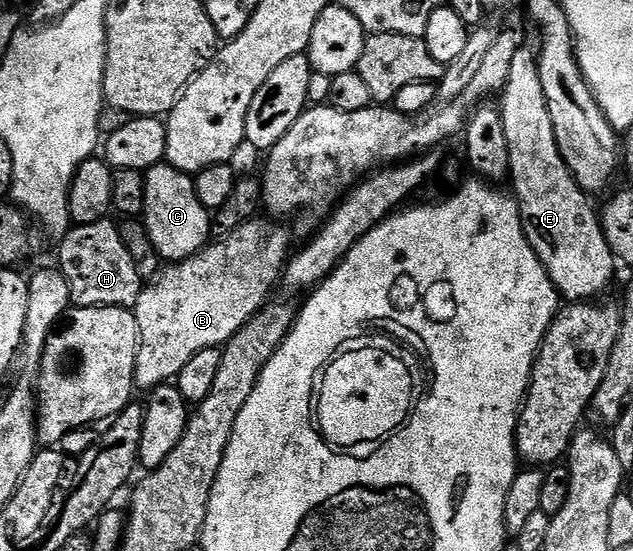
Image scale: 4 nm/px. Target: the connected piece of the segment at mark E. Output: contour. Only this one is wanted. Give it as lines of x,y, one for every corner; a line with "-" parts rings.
523,46
516,50
512,66
508,69
508,82
500,93
500,107
504,134
508,137
508,162
510,163
509,183
514,183
512,195
518,202
518,213
522,215
524,234
536,250
536,258
544,266
548,278
558,288
559,297
570,302
590,302
605,290
614,276
616,261
604,238
599,209
594,208
591,197
576,182
572,170
556,146
556,134
552,130
552,114
548,114
548,98
544,98
544,86
540,82
538,54
533,47

